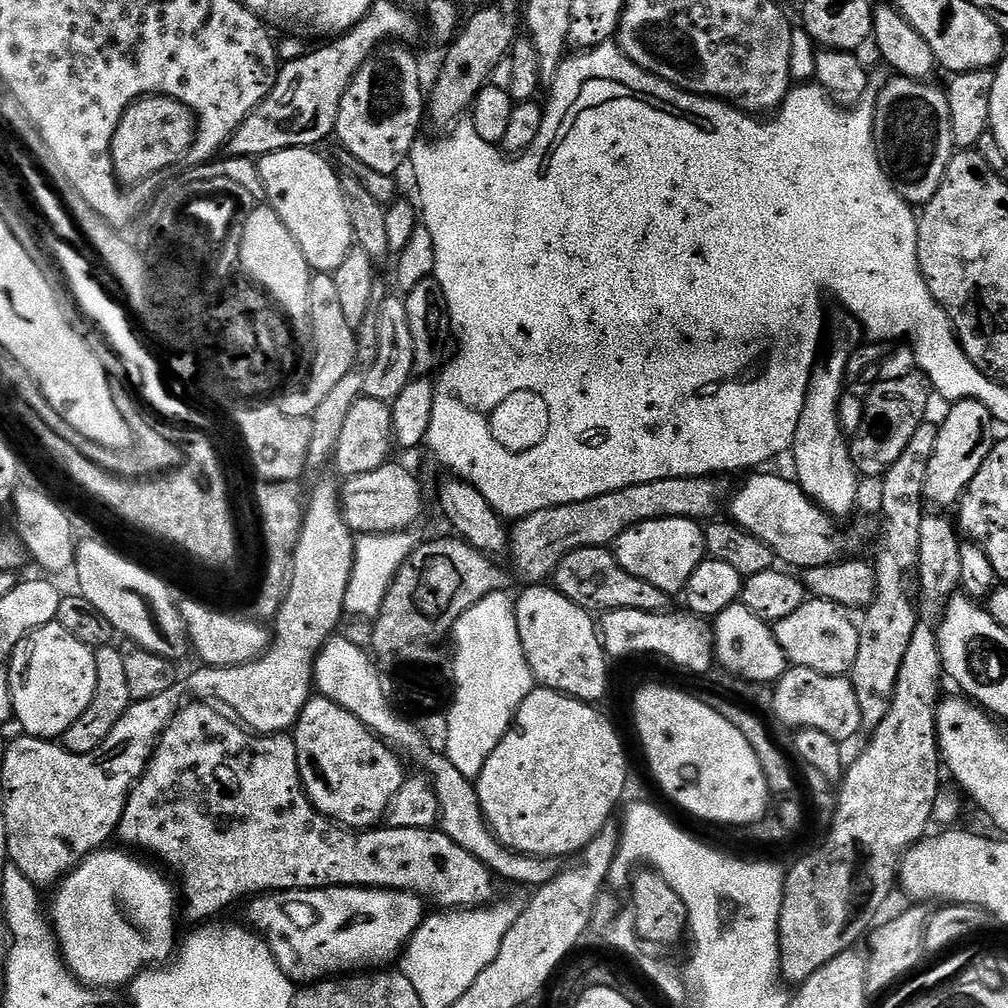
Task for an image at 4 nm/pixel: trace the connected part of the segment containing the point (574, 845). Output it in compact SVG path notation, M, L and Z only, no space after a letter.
M539 686L533 687L531 694L522 702L520 709L516 711L516 718L512 721L511 728L498 742L498 746L486 758L486 764L482 766L480 775L476 777L474 783L478 802L484 816L488 819L488 827L492 833L502 841L507 848L512 848L516 852L522 852L525 856L551 856L553 858L565 858L573 852L579 854L602 829L613 819L612 811L616 808L616 803L620 800L620 795L624 792L624 787L628 784L628 756L624 753L624 744L620 741L620 736L616 733L616 728L604 716L599 716L595 712L591 703L576 700L572 696L563 696L561 692L555 692L549 688Z

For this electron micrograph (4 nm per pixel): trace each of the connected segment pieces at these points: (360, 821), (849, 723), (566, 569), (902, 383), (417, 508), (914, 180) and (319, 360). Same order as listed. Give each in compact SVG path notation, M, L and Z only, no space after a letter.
M313 695L312 699L306 702L300 717L296 719L294 739L300 781L304 783L308 801L320 813L329 820L335 820L337 824L357 830L375 828L385 819L388 807L392 805L392 799L404 785L406 764L383 740L377 738L362 722L358 722L354 714L330 702L325 696Z
M790 666L771 692L773 714L791 730L822 730L822 734L830 734L830 738L841 742L852 740L862 732L858 694L854 694L854 686L847 675L818 674L818 670Z
M607 547L579 548L562 562L558 562L554 573L554 586L570 602L588 609L593 614L603 614L614 610L642 610L643 612L662 612L669 607L669 593L658 590L658 586L650 586L650 582L642 582L634 574L630 574L616 560L615 551Z
M911 370L894 381L876 382L868 396L863 397L864 415L860 417L858 430L850 436L852 461L861 477L883 477L890 466L902 458L902 450L906 450L910 438L914 438L918 426L926 423L928 392L928 377L919 370Z
M389 462L370 470L370 474L349 476L340 490L340 512L354 534L374 536L377 532L407 532L420 520L424 504L420 501L420 484L408 468Z
M893 75L892 80L888 80L884 84L884 89L876 96L876 112L874 108L874 119L872 120L872 134L876 137L876 151L884 165L889 179L894 183L897 193L902 199L913 206L923 206L930 202L930 198L934 198L934 194L938 194L938 186L944 180L946 170L950 166L954 155L954 145L952 143L952 131L950 130L950 102L948 101L948 93L943 87L940 88L933 82L928 80L915 80L914 78L906 78L905 76Z
M326 272L315 273L310 282L310 318L312 319L312 330L310 333L310 371L303 385L304 392L296 390L287 397L287 411L293 416L311 417L318 406L322 406L322 401L326 399L326 394L346 378L357 367L356 345L358 343L357 329L346 322L346 313L342 311L342 305L338 290L334 286L334 278Z

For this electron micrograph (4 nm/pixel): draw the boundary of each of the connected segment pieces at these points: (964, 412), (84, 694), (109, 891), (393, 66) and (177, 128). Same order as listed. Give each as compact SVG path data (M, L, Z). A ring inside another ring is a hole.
M958 400L938 424L938 442L934 446L934 454L930 458L930 466L926 470L924 498L929 505L937 504L937 509L948 510L957 503L964 491L970 486L974 474L982 470L982 462L990 454L994 443L992 428L994 421L992 412L977 400Z
M55 622L35 628L32 633L22 638L8 663L8 681L10 682L10 698L14 698L14 720L20 723L25 733L39 736L42 740L55 741L63 737L74 722L78 722L82 710L90 706L90 698L94 698L94 690L98 682L96 673L96 654L74 634L69 634L64 627Z
M105 846L73 868L55 885L56 893L50 904L50 923L58 951L65 964L76 977L96 990L112 990L115 984L131 985L141 970L163 965L173 959L178 948L176 940L176 912L178 916L178 892L159 872L151 868L139 855L119 847Z
M381 46L376 49L373 56L366 61L358 70L358 74L350 82L350 86L346 90L346 94L340 103L338 110L338 122L336 123L335 139L340 139L343 151L354 154L354 158L358 158L362 162L366 162L366 166L370 166L370 170L378 170L387 176L399 173L399 168L405 167L406 161L411 157L412 148L416 145L418 137L421 135L420 123L425 123L426 120L426 88L420 85L420 64L412 57L412 52L408 46Z
M168 96L141 97L124 112L111 142L113 173L123 184L139 185L158 172L171 169L192 149L196 116L180 100Z

